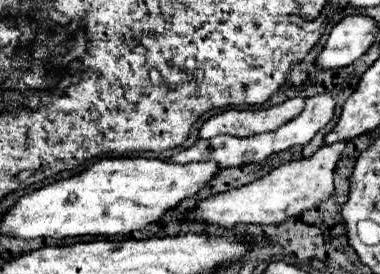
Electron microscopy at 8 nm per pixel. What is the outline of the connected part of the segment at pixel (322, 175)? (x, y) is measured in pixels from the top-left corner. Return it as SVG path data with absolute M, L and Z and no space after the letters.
M347 142L325 144L311 158L281 164L279 168L271 170L267 176L247 186L199 202L199 206L189 216L225 228L233 228L235 224L281 224L293 216L299 216L301 212L319 206L335 192L333 176L345 146Z

